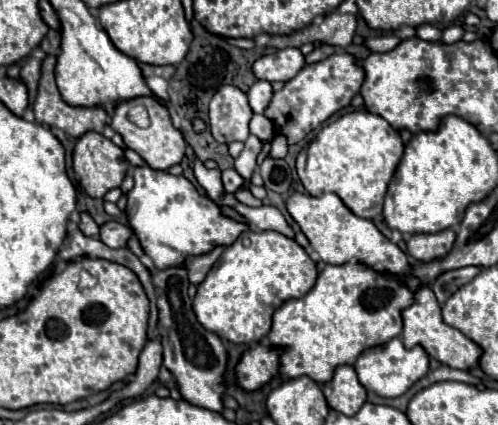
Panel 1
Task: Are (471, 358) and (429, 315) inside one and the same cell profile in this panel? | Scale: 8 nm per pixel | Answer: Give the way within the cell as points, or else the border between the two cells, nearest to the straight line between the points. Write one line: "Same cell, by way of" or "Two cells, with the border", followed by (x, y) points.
Same cell, by way of (432, 335)

